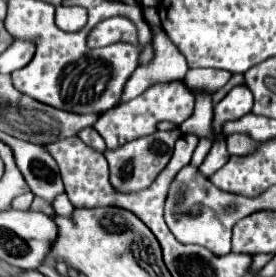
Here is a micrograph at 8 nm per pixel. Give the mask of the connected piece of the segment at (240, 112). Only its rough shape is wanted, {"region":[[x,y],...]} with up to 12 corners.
{"region":[[235,86],[213,108],[213,134],[253,108],[251,90]]}

